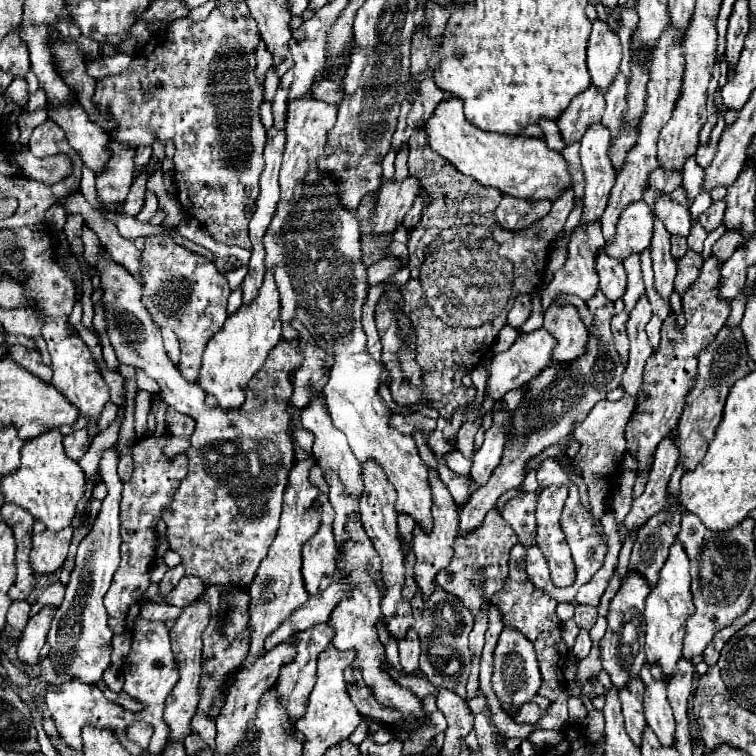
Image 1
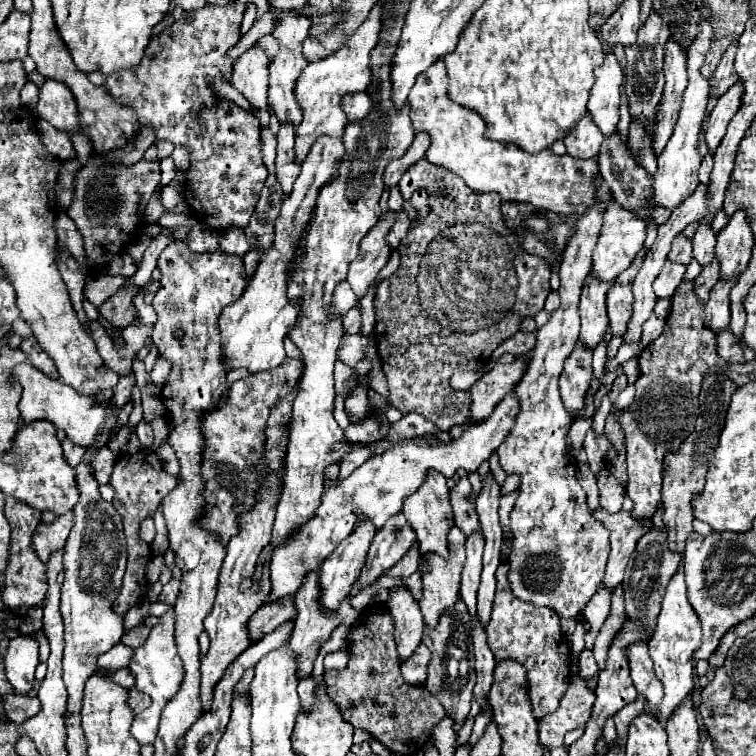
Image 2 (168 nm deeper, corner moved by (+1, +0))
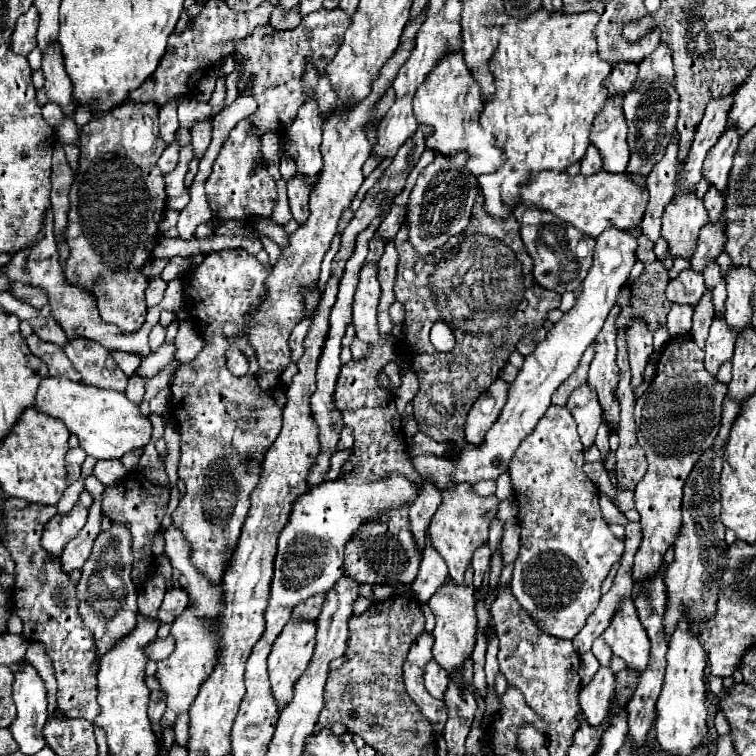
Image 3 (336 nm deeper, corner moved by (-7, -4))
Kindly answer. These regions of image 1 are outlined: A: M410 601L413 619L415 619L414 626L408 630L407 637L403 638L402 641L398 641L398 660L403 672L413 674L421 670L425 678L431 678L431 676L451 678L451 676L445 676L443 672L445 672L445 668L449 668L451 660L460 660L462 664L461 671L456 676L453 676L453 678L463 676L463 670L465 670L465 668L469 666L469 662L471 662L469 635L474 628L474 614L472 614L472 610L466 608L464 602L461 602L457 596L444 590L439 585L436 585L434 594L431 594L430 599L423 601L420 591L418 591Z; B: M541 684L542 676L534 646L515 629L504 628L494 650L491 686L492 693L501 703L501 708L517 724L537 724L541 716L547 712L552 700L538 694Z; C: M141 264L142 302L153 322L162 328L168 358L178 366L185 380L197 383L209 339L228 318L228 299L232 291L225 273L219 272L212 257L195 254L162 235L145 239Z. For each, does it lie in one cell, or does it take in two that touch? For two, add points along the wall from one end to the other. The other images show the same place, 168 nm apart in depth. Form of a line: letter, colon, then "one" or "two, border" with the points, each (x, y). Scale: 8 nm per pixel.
A: two, border (412, 626), (421, 642), (421, 650), (418, 657), (420, 669)
B: two, border (537, 693), (525, 704), (513, 717)
C: two, border (162, 328), (169, 328), (178, 339), (178, 365)

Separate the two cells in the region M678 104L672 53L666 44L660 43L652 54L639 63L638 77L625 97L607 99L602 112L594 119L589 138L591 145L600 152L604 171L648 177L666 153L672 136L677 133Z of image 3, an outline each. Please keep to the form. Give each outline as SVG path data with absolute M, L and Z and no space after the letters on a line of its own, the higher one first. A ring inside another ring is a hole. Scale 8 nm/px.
M660 43L652 54L639 63L635 84L623 97L622 111L628 126L627 143L630 151L627 173L648 177L654 166L658 165L672 136L677 133L678 104L672 53L666 44Z
M622 96L607 99L602 112L594 119L589 136L591 145L600 152L604 171L611 174L627 173L630 157L622 102Z

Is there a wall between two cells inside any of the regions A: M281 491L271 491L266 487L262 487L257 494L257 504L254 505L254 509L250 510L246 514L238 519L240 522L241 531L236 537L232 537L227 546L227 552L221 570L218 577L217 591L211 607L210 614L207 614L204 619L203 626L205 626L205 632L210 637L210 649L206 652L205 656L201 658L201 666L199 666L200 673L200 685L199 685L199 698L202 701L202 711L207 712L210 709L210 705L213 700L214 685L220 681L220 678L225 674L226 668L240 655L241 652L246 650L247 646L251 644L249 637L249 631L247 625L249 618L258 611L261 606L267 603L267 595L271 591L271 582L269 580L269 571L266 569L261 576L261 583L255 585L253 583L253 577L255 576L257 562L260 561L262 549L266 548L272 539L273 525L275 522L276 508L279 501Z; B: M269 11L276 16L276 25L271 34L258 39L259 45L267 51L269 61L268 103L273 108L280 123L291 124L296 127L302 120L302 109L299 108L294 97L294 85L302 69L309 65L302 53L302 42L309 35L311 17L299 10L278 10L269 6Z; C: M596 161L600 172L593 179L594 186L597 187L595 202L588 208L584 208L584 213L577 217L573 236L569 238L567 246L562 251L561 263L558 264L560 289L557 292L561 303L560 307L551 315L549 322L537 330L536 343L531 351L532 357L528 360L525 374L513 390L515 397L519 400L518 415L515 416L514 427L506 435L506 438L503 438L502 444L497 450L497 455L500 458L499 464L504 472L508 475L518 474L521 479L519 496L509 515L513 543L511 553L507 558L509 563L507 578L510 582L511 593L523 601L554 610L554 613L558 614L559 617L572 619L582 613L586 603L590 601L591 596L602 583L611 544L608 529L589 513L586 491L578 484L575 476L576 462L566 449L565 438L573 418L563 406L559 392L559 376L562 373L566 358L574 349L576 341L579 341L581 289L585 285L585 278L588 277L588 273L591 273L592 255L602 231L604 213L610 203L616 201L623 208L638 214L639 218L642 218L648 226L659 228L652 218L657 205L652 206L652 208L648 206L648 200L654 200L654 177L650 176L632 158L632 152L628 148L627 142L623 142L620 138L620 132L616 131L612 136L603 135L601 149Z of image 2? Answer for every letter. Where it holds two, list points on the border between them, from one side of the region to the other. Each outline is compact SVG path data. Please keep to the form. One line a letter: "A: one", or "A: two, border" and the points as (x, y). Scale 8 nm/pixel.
A: one
B: two, border (270, 35), (276, 40), (277, 44), (277, 51), (270, 58)
C: two, border (600, 171), (605, 183), (609, 187), (613, 200)

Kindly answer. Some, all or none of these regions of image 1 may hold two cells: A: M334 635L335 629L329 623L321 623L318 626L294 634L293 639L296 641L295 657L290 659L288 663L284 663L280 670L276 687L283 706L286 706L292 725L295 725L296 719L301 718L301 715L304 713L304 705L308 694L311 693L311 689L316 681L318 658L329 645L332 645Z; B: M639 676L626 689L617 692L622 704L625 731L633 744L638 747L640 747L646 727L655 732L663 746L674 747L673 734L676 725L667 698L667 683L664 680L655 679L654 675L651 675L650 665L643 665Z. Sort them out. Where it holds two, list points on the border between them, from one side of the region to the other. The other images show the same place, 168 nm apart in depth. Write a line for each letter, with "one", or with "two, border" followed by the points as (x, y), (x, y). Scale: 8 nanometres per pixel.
A: one
B: two, border (640, 676), (640, 680), (644, 685), (643, 712), (648, 726)

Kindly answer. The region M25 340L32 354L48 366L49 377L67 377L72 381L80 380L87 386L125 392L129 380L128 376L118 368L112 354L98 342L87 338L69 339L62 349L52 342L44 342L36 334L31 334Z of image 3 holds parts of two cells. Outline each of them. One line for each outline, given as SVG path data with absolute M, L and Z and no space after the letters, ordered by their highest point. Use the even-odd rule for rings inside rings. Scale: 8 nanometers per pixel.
M31 334L25 339L32 354L40 358L48 366L49 377L67 377L72 381L79 381L80 376L64 354L64 349L52 342L44 342L36 334Z
M87 338L69 339L63 347L64 354L72 361L80 381L95 388L117 390L124 393L128 376L118 368L112 354Z

